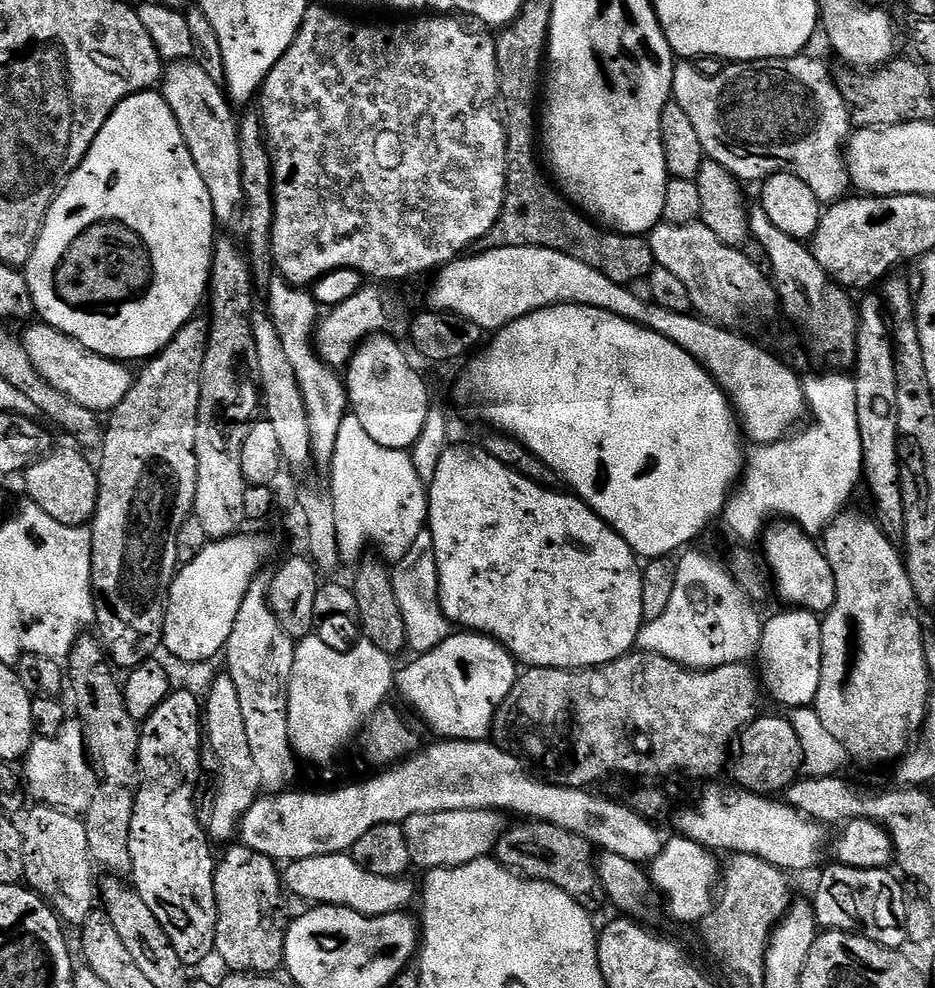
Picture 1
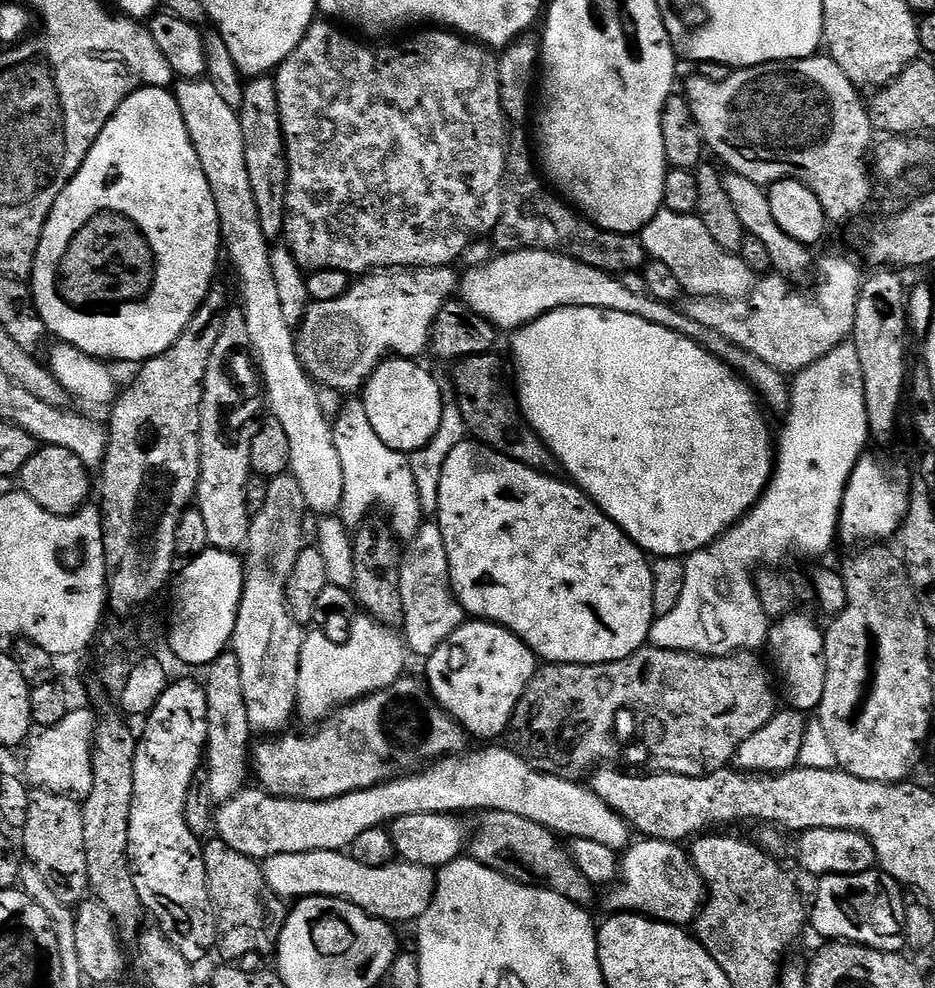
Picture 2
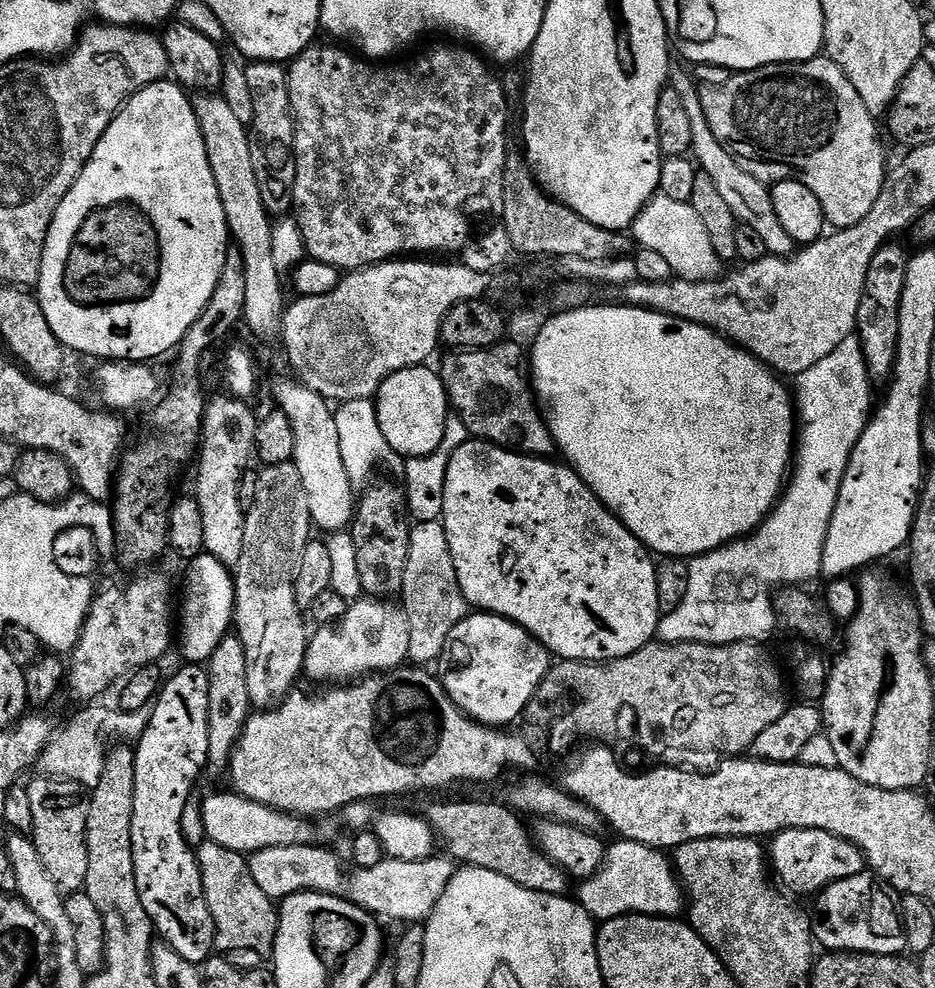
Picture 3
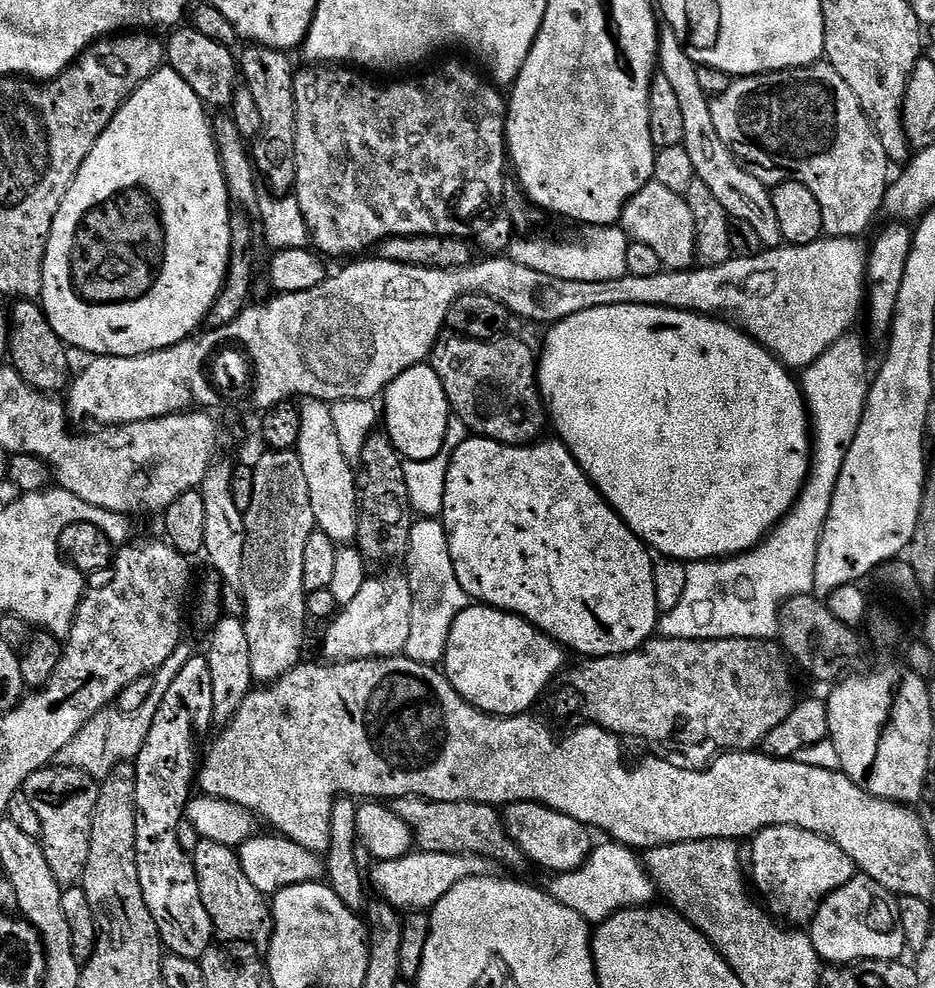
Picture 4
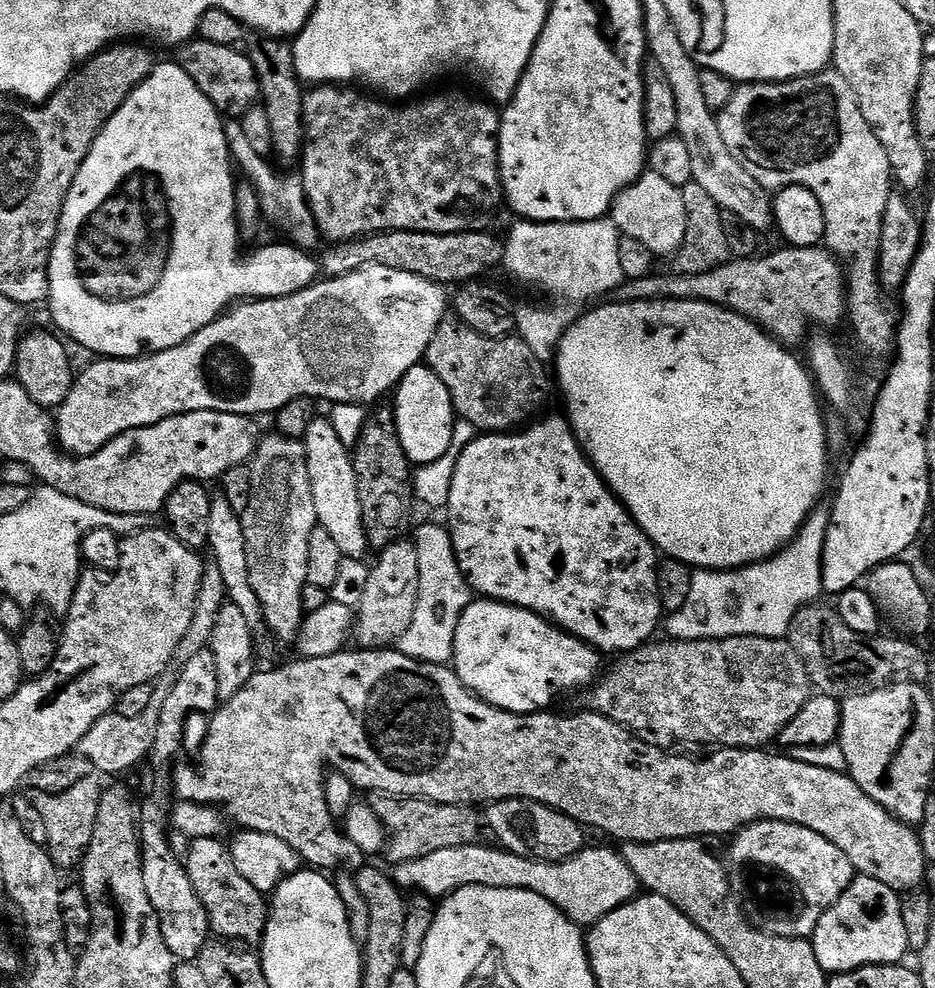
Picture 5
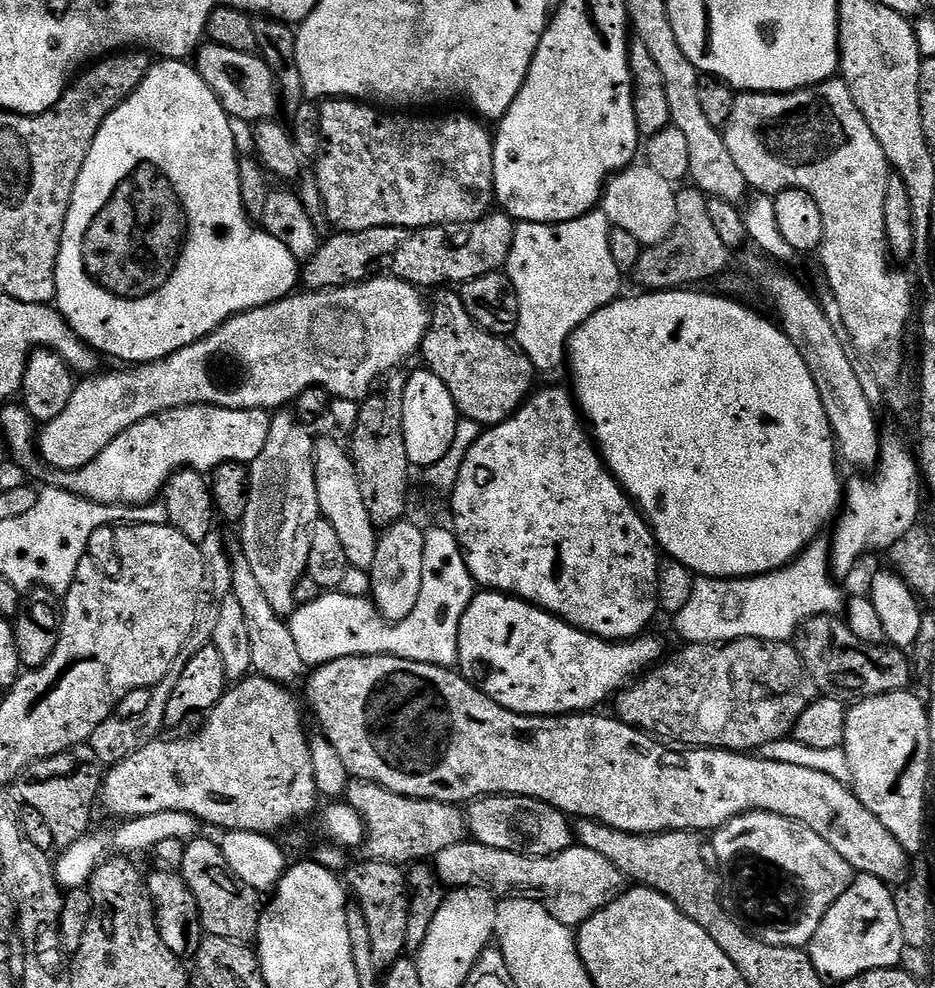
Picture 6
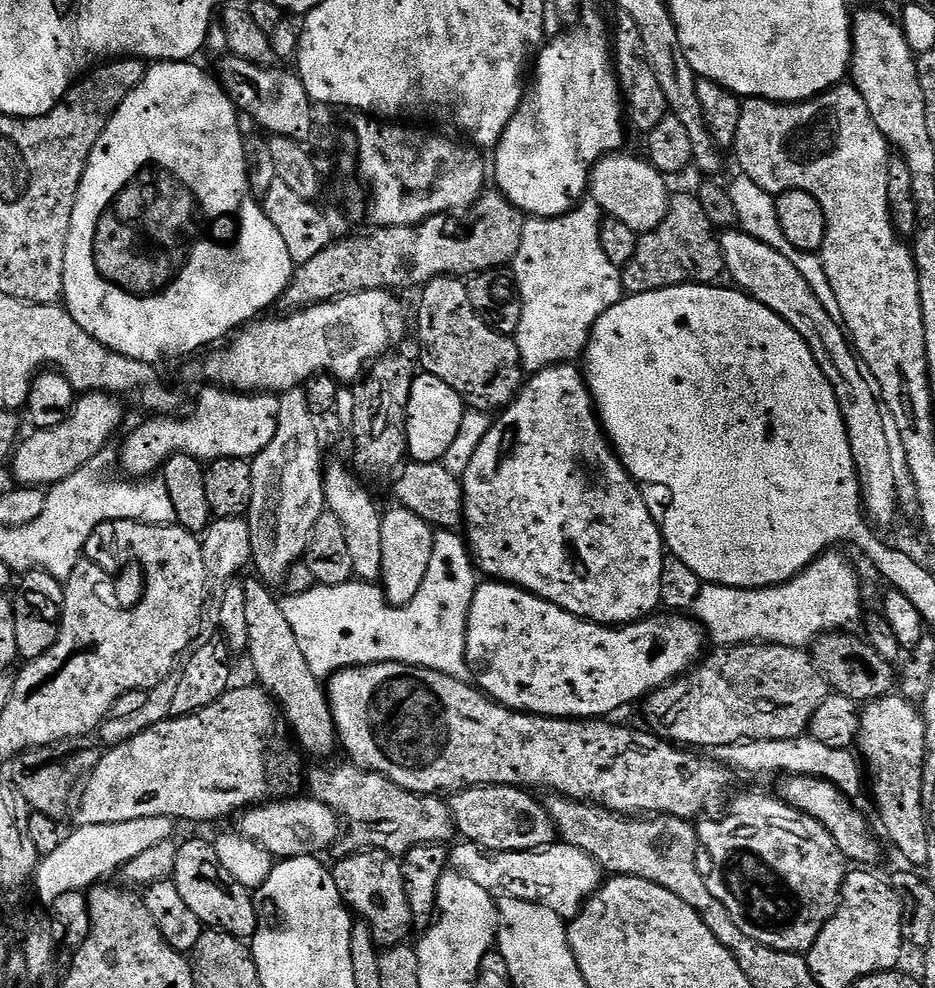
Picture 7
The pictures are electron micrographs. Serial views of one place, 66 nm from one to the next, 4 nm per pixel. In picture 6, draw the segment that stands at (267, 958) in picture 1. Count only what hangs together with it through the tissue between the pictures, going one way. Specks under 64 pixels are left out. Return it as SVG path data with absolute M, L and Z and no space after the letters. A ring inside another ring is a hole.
M197 838L185 843L185 857L179 867L190 894L194 894L194 902L200 911L200 925L209 936L241 942L255 941L256 932L260 928L261 893L246 886L246 882L242 882L234 870L230 870L215 839L204 839Z

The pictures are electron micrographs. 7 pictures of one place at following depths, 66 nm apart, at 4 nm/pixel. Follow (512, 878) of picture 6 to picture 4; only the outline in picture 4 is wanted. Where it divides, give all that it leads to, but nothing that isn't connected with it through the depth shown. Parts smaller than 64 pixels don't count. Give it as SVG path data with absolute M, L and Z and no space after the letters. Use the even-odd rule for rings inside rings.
M597 843L580 868L553 875L552 881L546 884L551 896L592 926L599 926L603 920L610 919L615 912L623 912L625 908L651 905L655 901L652 899L658 896L658 889L651 873L644 867L643 859L625 844L607 843ZM413 850L407 856L394 858L393 860L381 860L371 869L370 884L377 888L379 895L387 900L397 910L431 910L442 897L450 894L458 882L475 876L486 876L493 871L493 861L485 856L463 856L462 854L446 854L445 852L426 852Z

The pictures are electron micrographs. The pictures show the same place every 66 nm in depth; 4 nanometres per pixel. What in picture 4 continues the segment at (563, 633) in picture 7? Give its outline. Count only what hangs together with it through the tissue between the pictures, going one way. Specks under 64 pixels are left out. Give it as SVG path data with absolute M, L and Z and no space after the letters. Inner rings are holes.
M476 602L464 608L458 618L454 618L450 638L444 647L442 671L454 686L454 690L458 690L461 698L475 708L481 708L492 716L518 716L527 713L531 709L528 707L543 692L545 695L552 681L565 671L564 655L565 649L530 621L515 616L512 612L504 612L500 608L490 608L486 604Z

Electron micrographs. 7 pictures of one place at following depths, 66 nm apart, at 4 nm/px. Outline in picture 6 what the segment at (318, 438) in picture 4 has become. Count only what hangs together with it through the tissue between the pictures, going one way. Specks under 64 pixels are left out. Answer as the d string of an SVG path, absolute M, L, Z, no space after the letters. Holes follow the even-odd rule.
M330 437L316 440L316 453L312 459L316 467L316 485L318 486L318 506L323 519L334 526L338 538L348 559L350 568L367 568L374 566L374 554L378 550L378 529L376 523L366 514L366 502L362 502L362 486L358 482L356 467L349 449L344 448Z

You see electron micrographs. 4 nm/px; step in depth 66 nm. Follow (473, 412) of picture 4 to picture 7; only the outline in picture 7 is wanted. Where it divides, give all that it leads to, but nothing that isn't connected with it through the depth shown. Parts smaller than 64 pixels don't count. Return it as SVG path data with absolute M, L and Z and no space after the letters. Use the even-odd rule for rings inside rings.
M439 276L424 285L419 296L416 324L420 327L421 369L427 375L442 378L469 409L492 414L507 408L526 383L515 339L482 322L474 306L470 306L468 286L463 279Z

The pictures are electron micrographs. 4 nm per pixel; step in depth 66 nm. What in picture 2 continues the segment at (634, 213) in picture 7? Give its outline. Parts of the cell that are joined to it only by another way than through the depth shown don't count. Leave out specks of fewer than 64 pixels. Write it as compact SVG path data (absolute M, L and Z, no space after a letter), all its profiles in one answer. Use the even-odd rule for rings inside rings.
M661 210L639 233L639 237L649 257L663 262L678 277L681 289L689 297L735 298L752 291L754 275L750 266L741 255L722 250L722 246L710 238L710 230L706 230L699 215Z

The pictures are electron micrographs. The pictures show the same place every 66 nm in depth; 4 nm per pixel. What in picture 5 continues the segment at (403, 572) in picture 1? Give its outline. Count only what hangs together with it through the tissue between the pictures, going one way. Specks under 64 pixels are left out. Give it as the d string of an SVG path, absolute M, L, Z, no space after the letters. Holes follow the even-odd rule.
M440 523L424 524L420 529L418 528L415 529L416 536L414 535L414 543L418 550L418 602L414 610L414 622L410 622L406 634L402 634L402 638L398 641L398 651L427 664L447 665L452 659L456 627L462 614L472 603L474 593L468 586L468 579L464 577L458 566L458 558L452 545L452 533L447 527Z

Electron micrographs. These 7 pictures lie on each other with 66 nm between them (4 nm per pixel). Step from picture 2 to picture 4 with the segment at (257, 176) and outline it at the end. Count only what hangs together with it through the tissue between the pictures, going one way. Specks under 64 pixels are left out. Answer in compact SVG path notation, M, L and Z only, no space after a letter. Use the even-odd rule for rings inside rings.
M249 43L244 53L239 53L238 66L242 80L254 94L254 106L262 117L262 130L250 148L253 164L263 187L277 197L289 195L296 187L298 162L296 161L296 99L294 82L296 72L292 68L291 55L267 48L261 44Z

